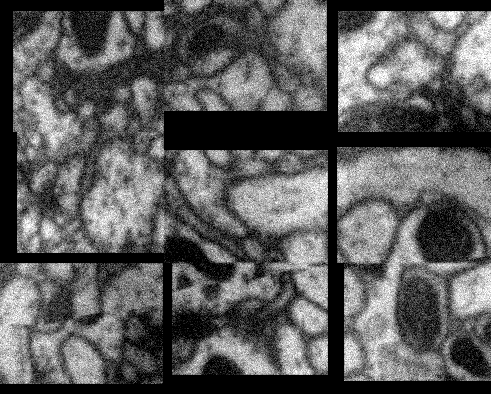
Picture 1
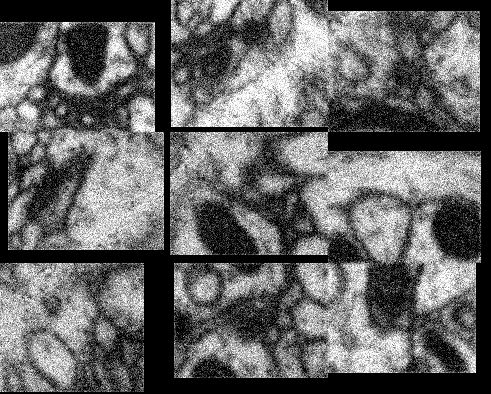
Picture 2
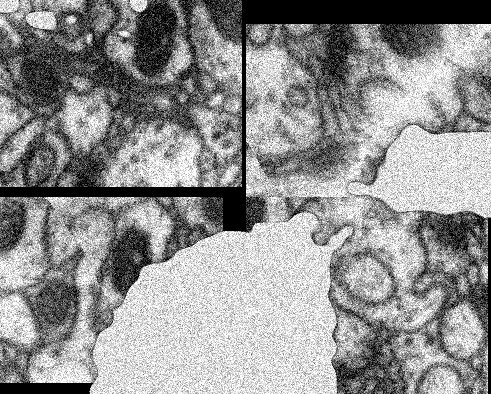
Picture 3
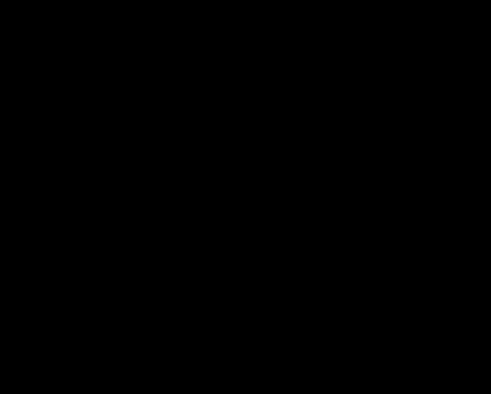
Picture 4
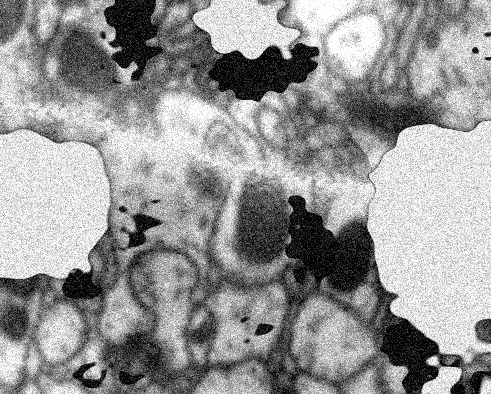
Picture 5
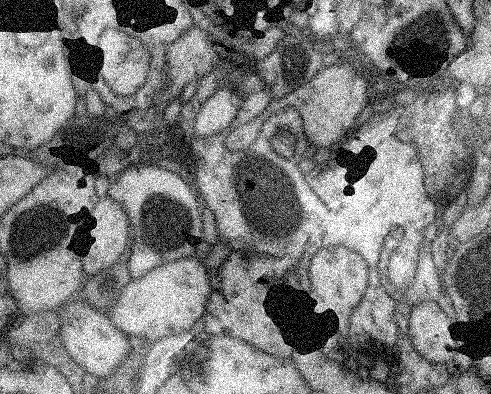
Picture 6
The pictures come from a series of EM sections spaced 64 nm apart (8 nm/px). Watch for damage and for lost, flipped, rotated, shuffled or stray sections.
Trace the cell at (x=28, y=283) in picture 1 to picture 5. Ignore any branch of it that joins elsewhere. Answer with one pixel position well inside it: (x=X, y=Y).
(x=64, y=332)

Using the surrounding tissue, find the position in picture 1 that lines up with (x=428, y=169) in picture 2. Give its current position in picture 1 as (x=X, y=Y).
(x=423, y=169)

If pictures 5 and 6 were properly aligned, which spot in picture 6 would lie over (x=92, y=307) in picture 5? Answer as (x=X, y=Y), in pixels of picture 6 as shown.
(x=404, y=307)

